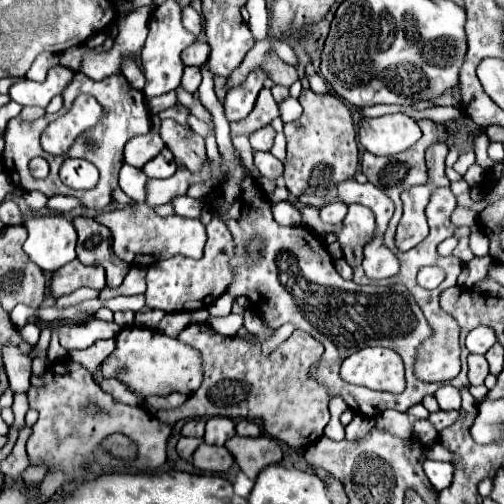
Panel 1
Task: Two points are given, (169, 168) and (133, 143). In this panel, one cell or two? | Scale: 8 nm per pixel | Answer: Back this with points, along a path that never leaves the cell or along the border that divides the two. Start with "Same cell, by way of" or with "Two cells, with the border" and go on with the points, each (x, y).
Two cells, with the border (142, 169), (146, 165), (146, 162), (149, 162), (150, 160), (152, 160), (152, 158), (155, 158), (165, 147)

